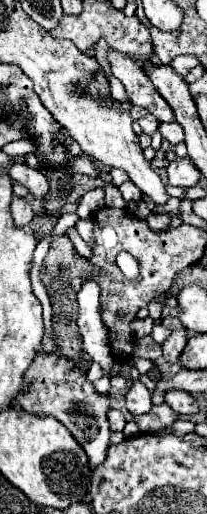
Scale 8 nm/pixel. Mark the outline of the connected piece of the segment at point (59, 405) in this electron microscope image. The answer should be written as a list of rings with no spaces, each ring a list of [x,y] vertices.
[[[43,352],[37,354],[29,370],[25,372],[25,384],[27,390],[23,390],[17,398],[21,408],[27,410],[29,414],[57,418],[85,450],[89,458],[89,468],[95,470],[105,460],[109,448],[111,430],[107,426],[107,410],[111,396],[109,394],[99,396],[91,380],[87,380],[87,376],[79,368],[75,368],[75,364],[69,358],[47,356]]]

